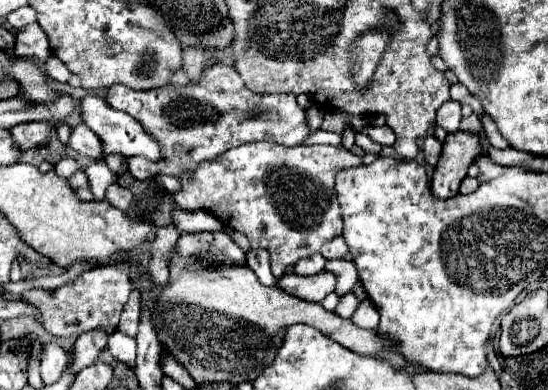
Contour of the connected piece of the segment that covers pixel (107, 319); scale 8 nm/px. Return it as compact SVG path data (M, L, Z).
M120 263L120 265L104 265L104 267L84 271L82 275L78 275L78 279L68 281L62 287L56 287L56 289L30 289L30 291L24 291L24 297L26 297L26 301L30 301L32 305L36 305L40 309L42 325L56 337L78 337L78 335L88 333L92 329L104 329L110 335L118 327L120 313L122 313L124 303L128 301L130 289L132 289L130 267L126 263Z

